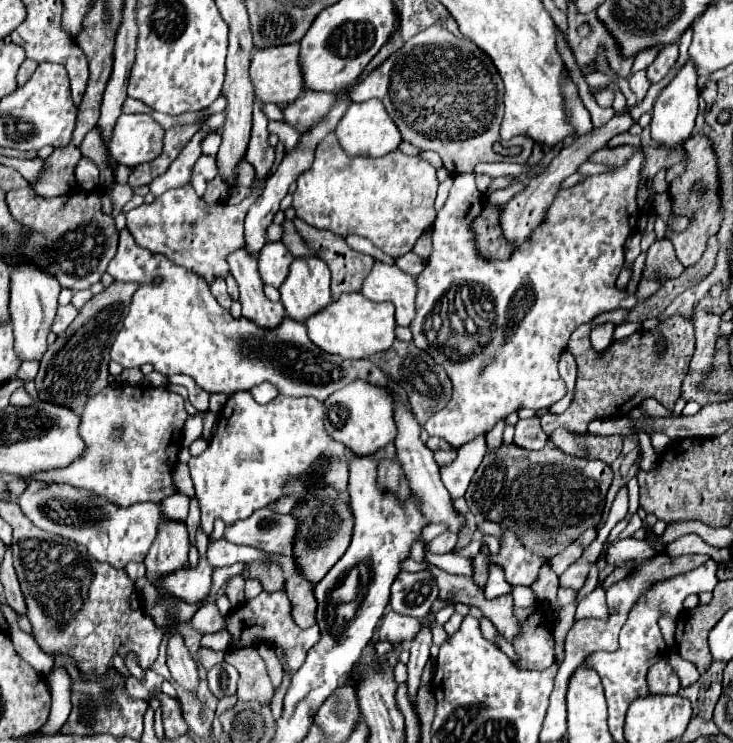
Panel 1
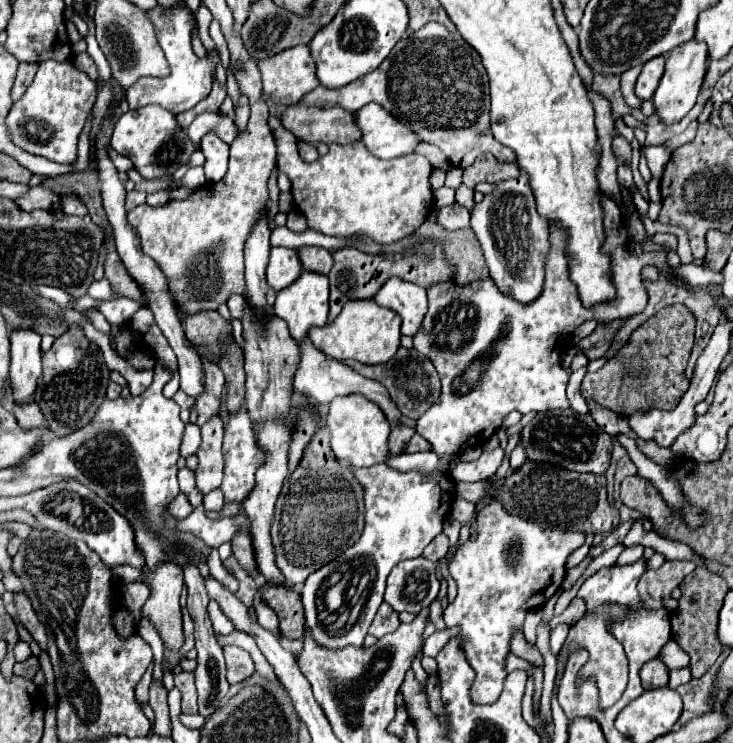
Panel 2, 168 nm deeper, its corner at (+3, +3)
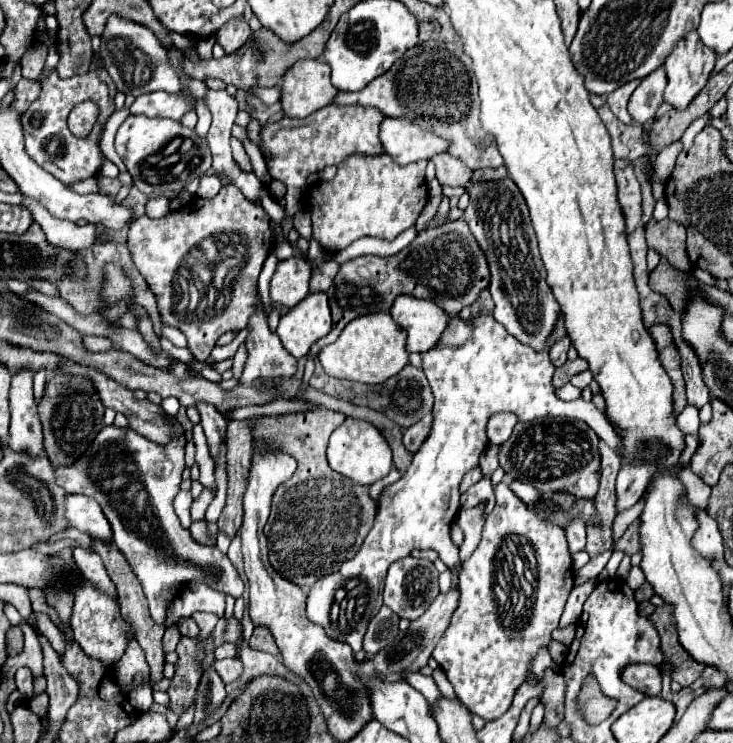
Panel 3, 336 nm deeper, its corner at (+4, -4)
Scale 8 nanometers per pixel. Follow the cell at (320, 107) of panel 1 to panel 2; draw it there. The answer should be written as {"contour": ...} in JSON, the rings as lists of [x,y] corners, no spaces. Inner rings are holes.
{"contour":[[[428,22],[404,36],[376,70],[356,82],[334,90],[318,86],[300,100],[306,106],[342,106],[350,112],[358,112],[368,102],[378,102],[396,120],[410,126],[422,142],[438,146],[452,166],[466,170],[486,152],[492,152],[500,162],[516,162],[516,154],[490,134],[488,74],[480,56],[460,34],[448,32],[438,22]]]}

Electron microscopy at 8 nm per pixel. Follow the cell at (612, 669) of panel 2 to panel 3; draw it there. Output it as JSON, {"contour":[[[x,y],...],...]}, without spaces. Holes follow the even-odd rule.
{"contour":[[[587,679],[583,683],[581,695],[579,695],[579,705],[581,705],[581,711],[587,719],[587,723],[591,723],[591,725],[605,721],[611,715],[611,711],[615,709],[615,701],[611,701],[609,697],[605,697],[599,691],[599,685],[595,679]]]}

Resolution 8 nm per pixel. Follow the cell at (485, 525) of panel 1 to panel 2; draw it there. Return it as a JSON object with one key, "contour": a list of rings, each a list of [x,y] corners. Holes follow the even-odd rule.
{"contour":[[[458,498],[452,508],[451,517],[462,525],[469,522],[475,522],[477,519],[475,508],[475,505],[471,502]]]}

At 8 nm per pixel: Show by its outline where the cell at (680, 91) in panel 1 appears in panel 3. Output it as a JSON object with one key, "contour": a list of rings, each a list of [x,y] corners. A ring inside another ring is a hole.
{"contour":[[[691,31],[683,39],[679,39],[679,43],[675,43],[673,51],[669,53],[669,57],[663,65],[665,71],[667,71],[667,79],[669,79],[667,89],[665,89],[665,103],[673,105],[675,109],[685,109],[693,101],[693,97],[705,87],[709,73],[715,67],[715,59],[717,59],[717,55],[711,53],[711,49],[707,49],[699,41],[697,31]]]}

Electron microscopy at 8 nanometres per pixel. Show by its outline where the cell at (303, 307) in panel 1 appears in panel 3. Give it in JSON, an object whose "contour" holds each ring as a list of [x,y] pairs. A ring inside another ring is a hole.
{"contour":[[[309,293],[285,317],[281,317],[277,335],[287,353],[301,359],[309,353],[311,345],[331,331],[331,311],[325,293]]]}

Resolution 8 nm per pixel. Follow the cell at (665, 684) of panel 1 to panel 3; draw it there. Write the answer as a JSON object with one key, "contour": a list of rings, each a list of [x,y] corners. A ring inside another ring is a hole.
{"contour":[[[633,663],[627,665],[621,673],[623,683],[641,691],[643,695],[659,695],[661,693],[661,671],[655,665]]]}

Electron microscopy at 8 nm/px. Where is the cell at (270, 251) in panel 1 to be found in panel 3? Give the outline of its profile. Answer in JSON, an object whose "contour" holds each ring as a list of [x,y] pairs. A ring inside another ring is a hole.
{"contour":[[[291,257],[277,263],[277,271],[271,279],[271,299],[275,303],[295,307],[309,293],[311,267],[301,257]]]}

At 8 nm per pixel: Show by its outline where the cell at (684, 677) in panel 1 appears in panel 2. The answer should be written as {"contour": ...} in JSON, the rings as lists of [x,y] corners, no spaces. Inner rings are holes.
{"contour":[[[686,666],[686,668],[678,668],[678,670],[672,670],[672,672],[670,672],[670,682],[668,682],[668,686],[670,686],[670,688],[678,688],[680,684],[686,684],[690,678],[692,678],[692,674],[690,674],[690,668],[688,668],[688,666]]]}

